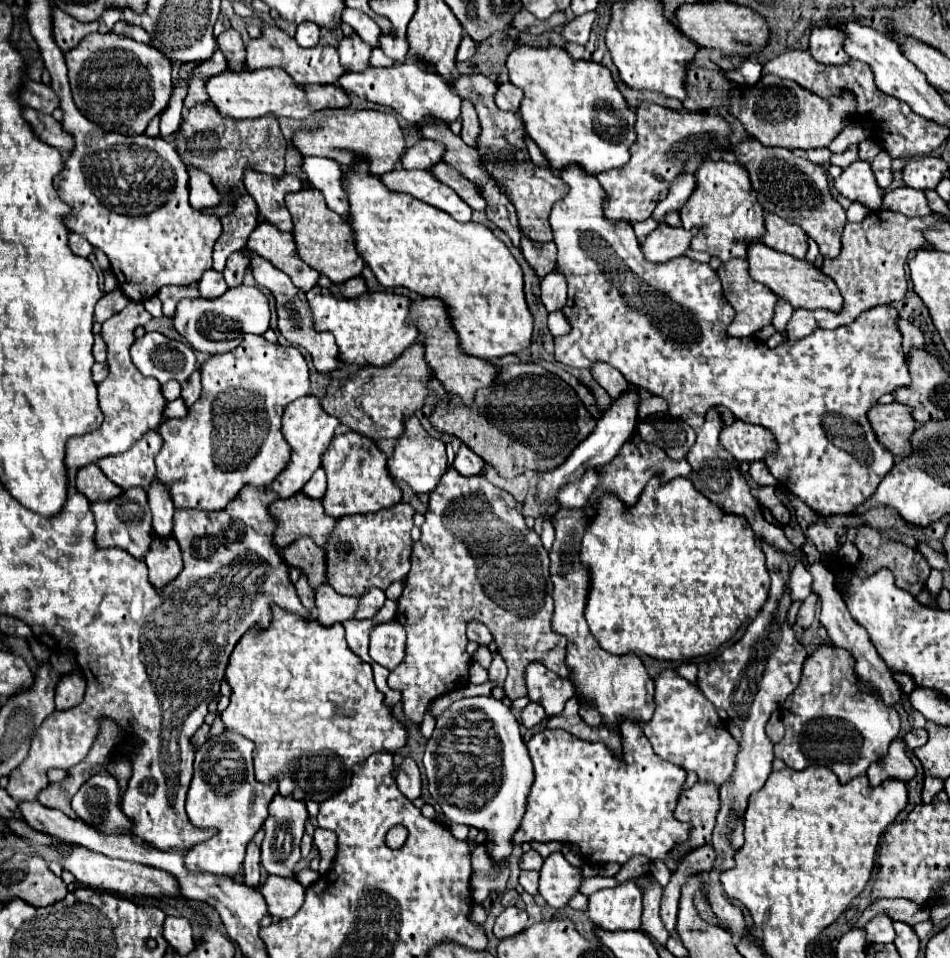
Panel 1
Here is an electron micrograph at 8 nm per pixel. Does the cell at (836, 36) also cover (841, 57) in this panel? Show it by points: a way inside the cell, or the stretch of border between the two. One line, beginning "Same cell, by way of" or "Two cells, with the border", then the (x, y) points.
Same cell, by way of (833, 49), (831, 56), (836, 59)

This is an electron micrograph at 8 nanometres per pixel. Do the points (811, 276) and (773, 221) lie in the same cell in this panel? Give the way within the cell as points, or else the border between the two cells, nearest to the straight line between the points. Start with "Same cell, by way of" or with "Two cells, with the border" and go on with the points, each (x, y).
Two cells, with the border (761, 241), (762, 243), (765, 243), (767, 245), (767, 248), (773, 249), (775, 252), (786, 253), (786, 255), (791, 255), (796, 259), (806, 260)

